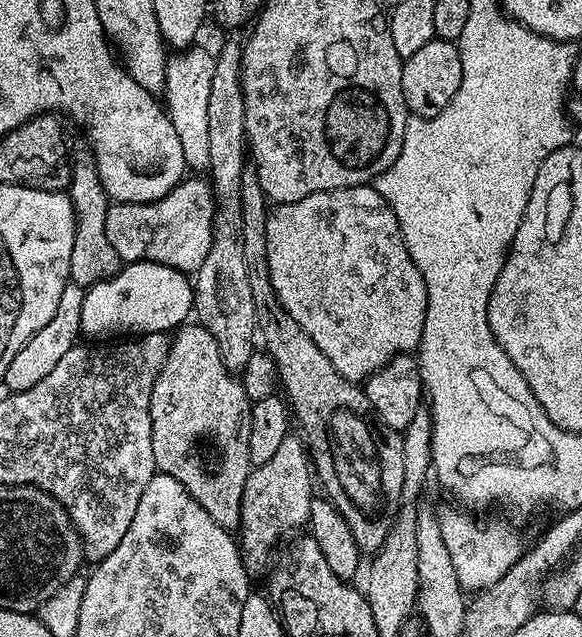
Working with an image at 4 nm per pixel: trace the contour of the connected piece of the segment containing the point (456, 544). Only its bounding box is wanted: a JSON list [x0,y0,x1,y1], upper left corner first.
[439,510,526,592]

